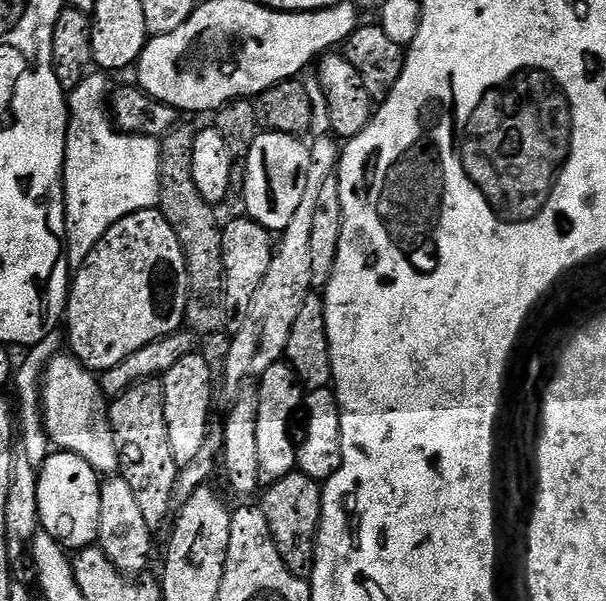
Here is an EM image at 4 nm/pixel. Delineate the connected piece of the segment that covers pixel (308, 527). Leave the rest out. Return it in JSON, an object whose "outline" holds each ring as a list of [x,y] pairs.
{"outline":[[[294,471],[263,490],[262,508],[274,547],[282,555],[282,563],[296,577],[311,578],[316,562],[316,536],[320,530],[322,499],[324,491],[321,482],[310,479],[306,474]]]}

